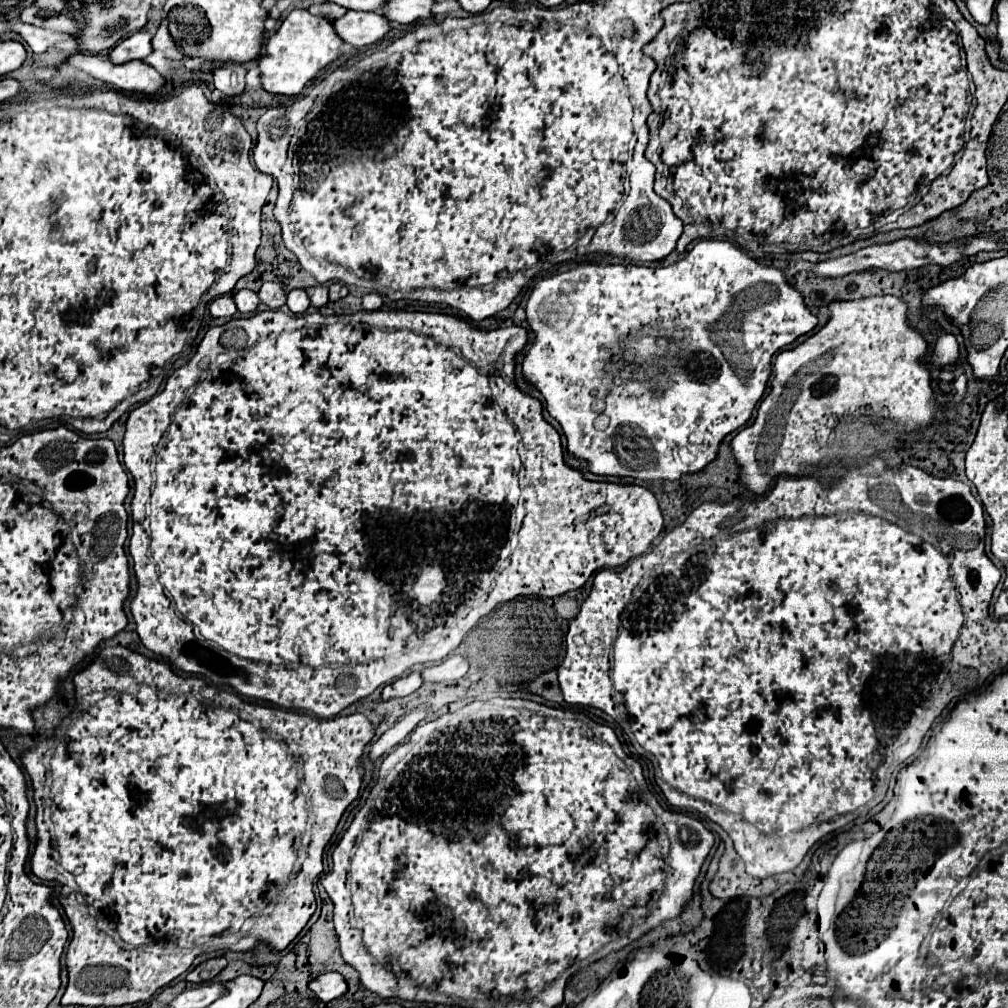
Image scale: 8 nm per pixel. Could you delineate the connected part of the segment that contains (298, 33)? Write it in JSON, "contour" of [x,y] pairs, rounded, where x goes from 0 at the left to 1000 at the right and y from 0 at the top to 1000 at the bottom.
{"contour":[[[303,9],[289,11],[277,31],[265,39],[263,51],[257,57],[261,88],[275,94],[297,94],[314,70],[318,70],[322,64],[336,57],[338,45],[340,41],[334,39],[328,21],[324,21],[322,17],[313,17]]]}

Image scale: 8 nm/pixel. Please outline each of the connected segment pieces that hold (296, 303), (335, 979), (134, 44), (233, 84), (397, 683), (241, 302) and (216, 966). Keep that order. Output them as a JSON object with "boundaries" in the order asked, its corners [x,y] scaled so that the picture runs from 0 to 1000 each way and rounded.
{"boundaries":[[[[291,287],[285,291],[285,305],[289,307],[289,311],[299,313],[307,307],[307,303],[309,303],[309,299],[301,287]]],[[[318,965],[311,973],[307,973],[307,981],[318,993],[328,993],[332,989],[338,989],[344,983],[344,975],[336,965]]],[[[136,31],[124,41],[120,41],[108,55],[112,63],[124,63],[132,59],[144,59],[152,51],[150,47],[150,33],[148,31]]],[[[223,63],[211,68],[211,84],[215,90],[231,96],[231,92],[241,92],[241,74],[245,70],[235,63]]],[[[410,666],[402,672],[392,674],[390,678],[384,678],[380,682],[380,693],[390,693],[390,691],[402,691],[408,689],[410,686],[414,686],[420,680],[420,672],[416,666]]],[[[243,287],[243,289],[237,289],[233,295],[233,303],[237,307],[237,311],[251,311],[257,307],[257,295],[255,291]]],[[[215,949],[215,951],[207,951],[203,955],[199,955],[197,959],[193,959],[188,967],[186,967],[186,973],[188,975],[203,975],[203,973],[209,973],[211,969],[215,969],[221,961],[225,959],[225,953],[221,949]]]]}

